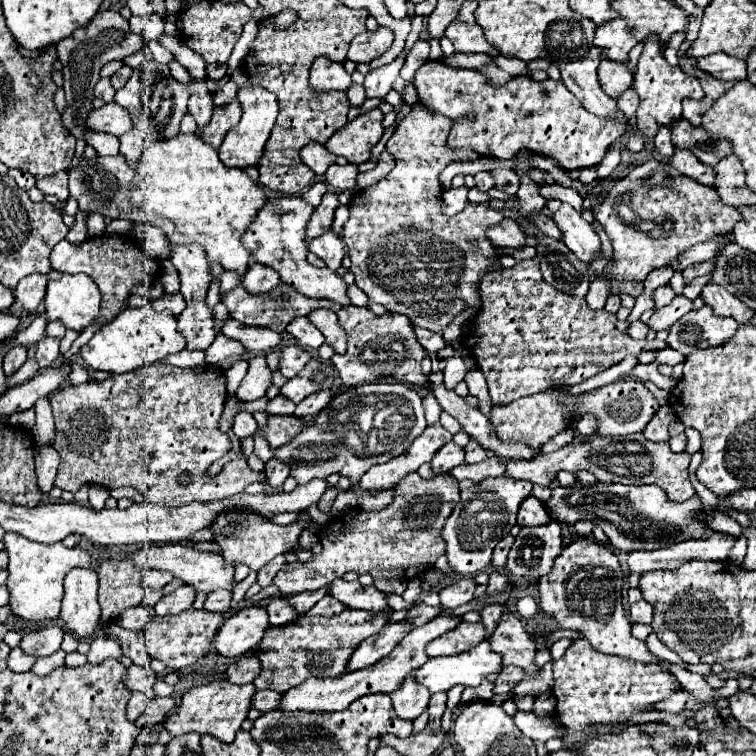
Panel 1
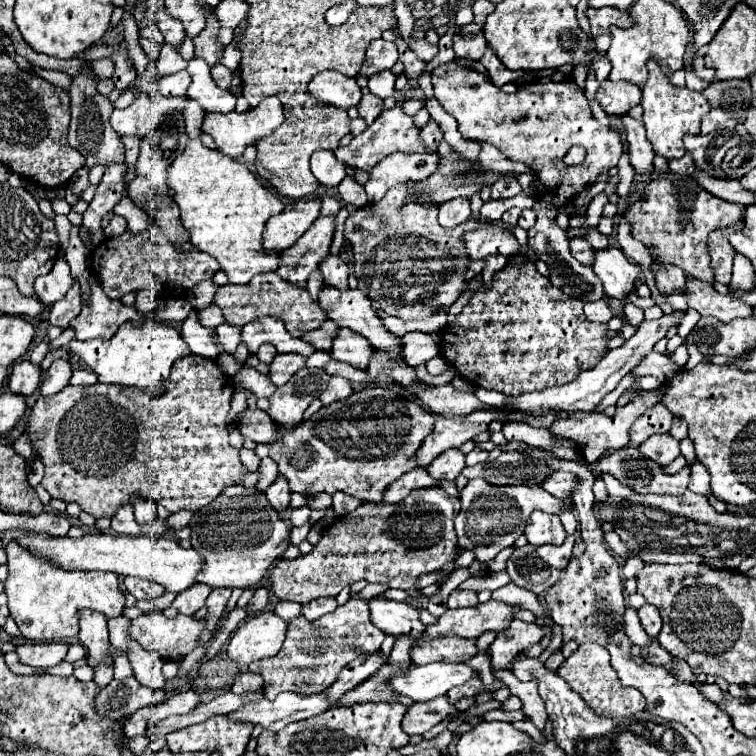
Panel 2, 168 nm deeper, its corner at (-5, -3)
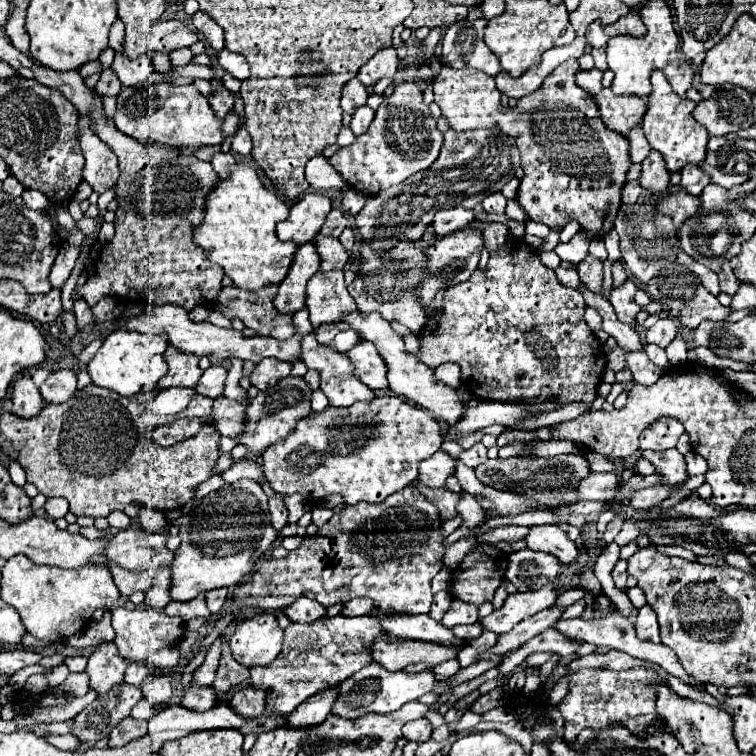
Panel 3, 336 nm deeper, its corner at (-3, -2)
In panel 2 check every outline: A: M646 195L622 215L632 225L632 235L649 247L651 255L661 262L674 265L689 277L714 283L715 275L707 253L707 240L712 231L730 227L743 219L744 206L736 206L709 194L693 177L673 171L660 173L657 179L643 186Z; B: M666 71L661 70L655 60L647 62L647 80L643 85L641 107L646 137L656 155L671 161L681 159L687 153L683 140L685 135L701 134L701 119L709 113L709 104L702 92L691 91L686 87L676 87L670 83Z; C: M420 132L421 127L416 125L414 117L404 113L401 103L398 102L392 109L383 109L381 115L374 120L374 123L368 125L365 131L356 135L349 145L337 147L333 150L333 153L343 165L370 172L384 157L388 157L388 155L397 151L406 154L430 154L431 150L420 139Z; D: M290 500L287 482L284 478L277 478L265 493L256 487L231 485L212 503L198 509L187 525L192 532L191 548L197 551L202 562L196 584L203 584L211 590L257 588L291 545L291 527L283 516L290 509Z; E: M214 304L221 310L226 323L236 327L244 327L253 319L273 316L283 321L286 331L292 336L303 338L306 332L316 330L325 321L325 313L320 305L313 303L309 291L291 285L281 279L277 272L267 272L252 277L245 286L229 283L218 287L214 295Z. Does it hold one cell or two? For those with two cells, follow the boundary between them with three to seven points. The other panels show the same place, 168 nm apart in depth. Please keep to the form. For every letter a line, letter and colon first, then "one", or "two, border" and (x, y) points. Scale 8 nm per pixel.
A: one
B: one
C: one
D: two, border (265, 493), (268, 503), (282, 516)
E: one

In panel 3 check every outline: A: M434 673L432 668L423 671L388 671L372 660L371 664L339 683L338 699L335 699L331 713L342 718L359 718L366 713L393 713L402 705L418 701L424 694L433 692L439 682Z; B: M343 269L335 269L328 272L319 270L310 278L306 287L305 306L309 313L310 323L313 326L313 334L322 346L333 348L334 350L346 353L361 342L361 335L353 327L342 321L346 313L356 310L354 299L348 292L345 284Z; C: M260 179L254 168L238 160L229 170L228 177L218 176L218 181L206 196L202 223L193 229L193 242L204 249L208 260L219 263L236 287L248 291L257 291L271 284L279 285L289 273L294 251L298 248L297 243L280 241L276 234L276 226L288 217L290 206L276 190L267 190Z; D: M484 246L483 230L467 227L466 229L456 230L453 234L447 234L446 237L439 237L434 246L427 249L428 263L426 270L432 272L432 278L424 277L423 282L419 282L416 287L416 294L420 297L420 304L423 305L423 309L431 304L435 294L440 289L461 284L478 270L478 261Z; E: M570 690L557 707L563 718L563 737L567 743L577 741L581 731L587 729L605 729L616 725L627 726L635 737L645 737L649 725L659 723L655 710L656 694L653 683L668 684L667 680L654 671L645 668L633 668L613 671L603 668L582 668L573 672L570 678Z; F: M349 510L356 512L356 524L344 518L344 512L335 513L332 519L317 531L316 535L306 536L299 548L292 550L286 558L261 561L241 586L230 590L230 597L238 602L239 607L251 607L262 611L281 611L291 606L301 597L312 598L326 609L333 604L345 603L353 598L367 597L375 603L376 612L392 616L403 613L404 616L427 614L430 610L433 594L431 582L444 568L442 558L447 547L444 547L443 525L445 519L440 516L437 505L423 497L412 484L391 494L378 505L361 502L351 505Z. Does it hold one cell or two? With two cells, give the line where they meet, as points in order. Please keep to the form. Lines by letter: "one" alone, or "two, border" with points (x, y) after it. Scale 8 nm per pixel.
A: one
B: two, border (341, 321), (325, 323), (313, 329)
C: one
D: one
E: one
F: one

